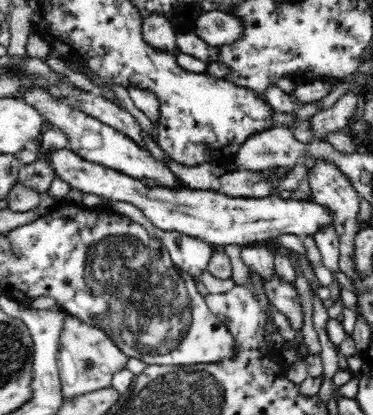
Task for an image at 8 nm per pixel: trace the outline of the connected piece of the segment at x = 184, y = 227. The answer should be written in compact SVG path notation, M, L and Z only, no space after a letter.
M36 142L31 148L39 150L39 160L49 160L56 177L83 193L95 193L109 201L131 203L145 214L151 223L163 231L177 231L213 245L255 245L278 235L313 236L316 231L332 225L332 211L309 201L284 199L278 195L242 198L211 190L195 188L147 187L141 180L115 169L87 161L68 147L42 153Z

